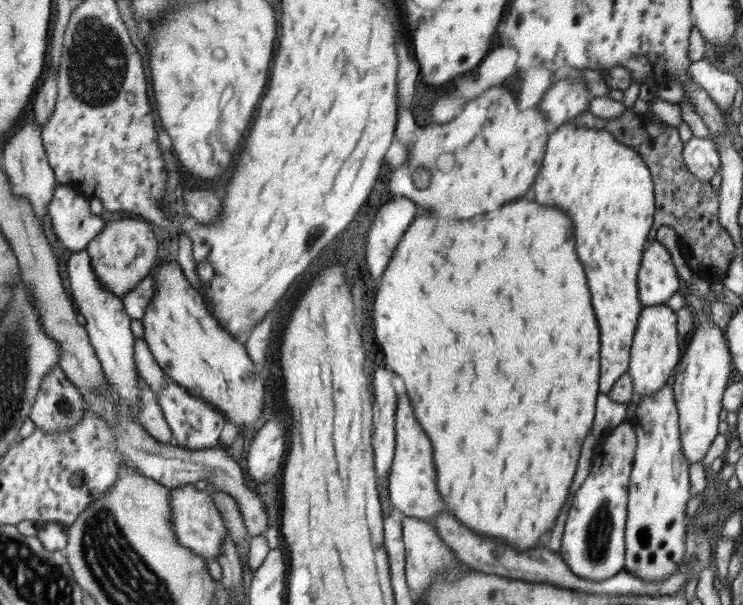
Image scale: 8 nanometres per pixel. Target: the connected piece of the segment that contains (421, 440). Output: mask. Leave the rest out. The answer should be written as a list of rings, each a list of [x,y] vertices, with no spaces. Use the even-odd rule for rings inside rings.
[[[405,394],[396,396],[394,412],[394,453],[387,478],[387,496],[393,511],[405,518],[417,518],[429,522],[439,514],[445,514],[445,504],[435,488],[433,462],[431,462],[431,444],[421,432],[419,424],[413,418],[409,400]]]

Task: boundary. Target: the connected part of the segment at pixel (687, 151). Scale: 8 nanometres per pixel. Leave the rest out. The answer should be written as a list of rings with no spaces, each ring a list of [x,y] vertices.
[[[691,137],[683,143],[683,163],[699,182],[707,182],[720,167],[715,143],[711,138]]]

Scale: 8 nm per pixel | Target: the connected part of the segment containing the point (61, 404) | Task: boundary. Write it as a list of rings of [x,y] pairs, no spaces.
[[[55,367],[41,379],[28,417],[37,429],[62,433],[78,425],[83,402],[74,384]]]

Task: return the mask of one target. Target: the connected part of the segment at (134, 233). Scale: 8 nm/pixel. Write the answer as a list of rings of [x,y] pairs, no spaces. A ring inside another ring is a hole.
[[[141,219],[107,220],[101,230],[87,242],[85,250],[98,281],[121,300],[132,286],[148,276],[149,269],[156,262],[157,240],[150,226]]]

